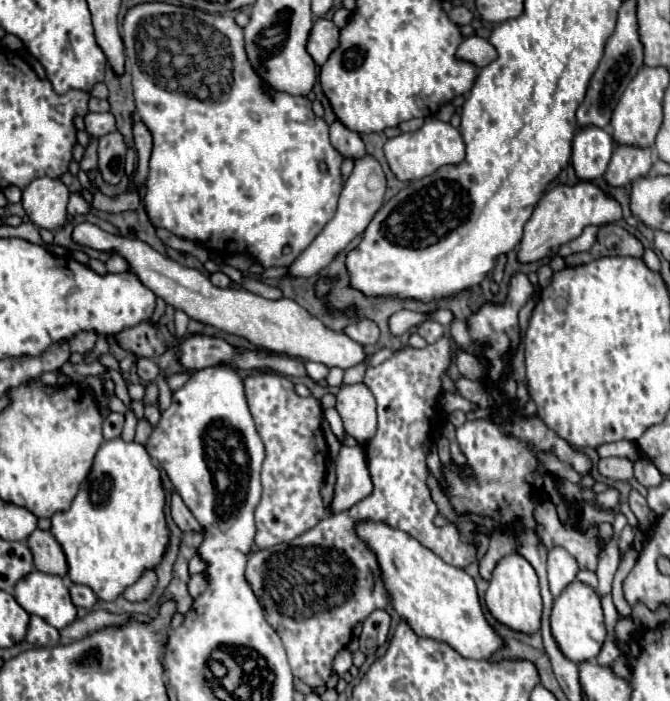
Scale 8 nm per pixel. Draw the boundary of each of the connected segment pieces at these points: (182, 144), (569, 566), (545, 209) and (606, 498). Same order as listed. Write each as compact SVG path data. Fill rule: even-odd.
M143 3L135 5L127 11L123 21L123 41L125 41L125 55L129 61L129 69L133 75L133 95L137 105L139 119L147 125L153 135L153 153L149 161L149 175L145 179L145 197L143 205L147 217L153 227L163 227L187 241L199 241L203 249L213 255L221 255L223 259L231 255L247 255L261 267L287 267L295 257L315 239L315 235L331 221L337 209L337 199L343 189L341 177L341 163L343 155L329 143L329 127L325 119L315 117L311 109L311 101L305 95L289 95L289 93L271 93L265 87L263 79L257 75L249 57L245 53L243 29L235 23L233 17L205 13L191 7L169 5L169 3ZM321 163L325 163L325 171L321 171Z
M553 547L549 551L547 571L549 571L551 593L553 593L553 597L557 597L575 579L577 571L579 571L579 565L577 565L575 557L567 549Z
M577 183L575 187L557 185L541 197L541 201L533 209L531 219L525 223L523 239L517 249L517 261L525 265L525 263L541 261L545 257L553 257L557 255L561 245L579 237L587 225L607 225L617 219L621 219L619 203L607 197L593 183Z
M609 487L607 491L597 493L597 495L593 497L593 503L595 503L601 511L607 511L607 509L613 509L613 507L617 505L617 497L619 497L619 493L617 493L613 487Z

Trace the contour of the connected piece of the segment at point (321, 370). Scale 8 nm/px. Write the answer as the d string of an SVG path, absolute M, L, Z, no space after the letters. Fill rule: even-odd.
M305 363L305 369L307 369L309 377L313 377L313 379L325 379L329 373L329 369L321 363Z

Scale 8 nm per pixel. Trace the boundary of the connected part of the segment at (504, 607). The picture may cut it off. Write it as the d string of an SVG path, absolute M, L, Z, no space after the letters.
M511 553L497 561L491 581L489 581L489 589L485 593L485 603L487 603L487 609L491 611L491 615L499 623L505 623L507 627L511 627L515 631L523 631L523 633L539 631L543 603L541 603L541 595L539 595L537 573L523 555Z

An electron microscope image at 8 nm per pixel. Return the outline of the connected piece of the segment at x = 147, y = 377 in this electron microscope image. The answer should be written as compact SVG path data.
M135 359L137 363L137 375L143 381L155 381L155 377L159 375L159 367L155 365L155 361L151 359Z

